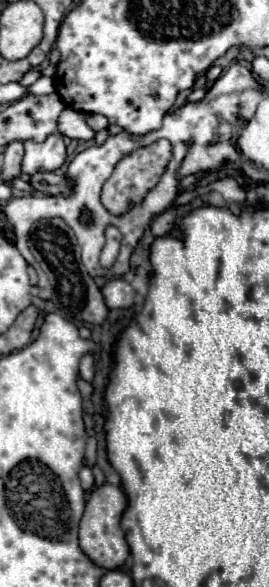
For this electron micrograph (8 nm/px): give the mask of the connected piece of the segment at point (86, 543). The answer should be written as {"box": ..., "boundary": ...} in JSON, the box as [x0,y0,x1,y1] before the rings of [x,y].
{"box":[80,484,128,570],"boundary":[[[104,484],[96,488],[90,500],[86,502],[86,512],[80,522],[80,548],[98,568],[118,570],[128,558],[126,536],[120,528],[120,516],[124,508],[126,508],[126,496],[120,486],[112,486],[112,484]]]}

